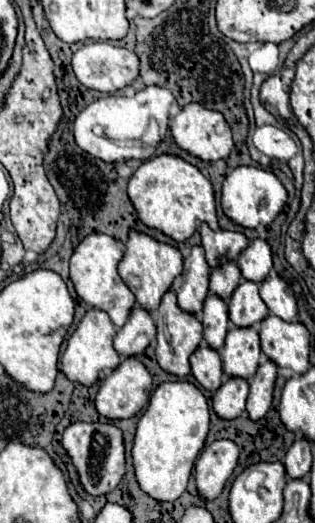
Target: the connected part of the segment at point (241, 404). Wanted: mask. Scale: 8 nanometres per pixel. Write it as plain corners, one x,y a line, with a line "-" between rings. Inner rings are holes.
227,378
213,394
213,410
219,418
233,420
245,412
249,384
245,378

